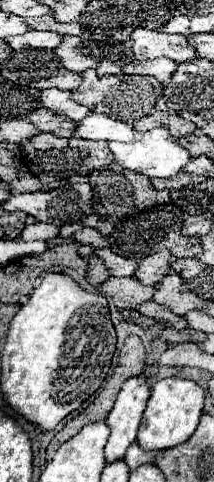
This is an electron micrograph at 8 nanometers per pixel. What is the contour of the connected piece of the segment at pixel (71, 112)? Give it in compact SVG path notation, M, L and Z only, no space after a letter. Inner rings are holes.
M52 88L52 90L44 90L44 94L40 94L40 100L42 100L42 106L48 108L48 110L54 110L54 114L62 114L74 122L82 120L84 116L88 116L88 108L82 108L74 102L68 100L68 92L64 90L58 90L58 88Z

